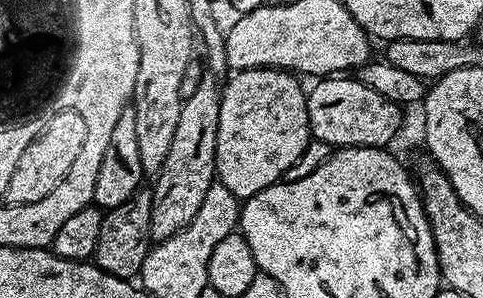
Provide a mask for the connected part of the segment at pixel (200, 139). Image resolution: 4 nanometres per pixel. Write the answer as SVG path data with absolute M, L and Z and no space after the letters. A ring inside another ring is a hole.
M208 71L204 72L197 89L182 102L178 126L175 127L174 138L171 139L167 158L161 164L160 171L155 175L155 185L151 187L151 223L150 238L154 242L165 241L177 233L195 217L199 207L203 205L204 196L216 180L216 151L218 135L219 107L221 106L220 90L217 79Z

